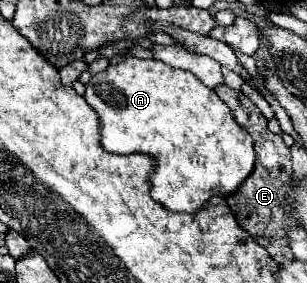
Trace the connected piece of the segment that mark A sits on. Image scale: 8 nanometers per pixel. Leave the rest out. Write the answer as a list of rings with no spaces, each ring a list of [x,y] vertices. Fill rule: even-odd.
[[[135,56],[125,58],[123,62],[109,66],[105,72],[95,74],[91,78],[91,82],[87,84],[87,92],[85,92],[85,100],[89,102],[89,106],[101,116],[101,146],[111,152],[111,154],[147,154],[155,160],[155,170],[149,176],[151,182],[151,198],[155,198],[155,202],[159,202],[163,208],[171,210],[171,212],[197,212],[199,208],[203,208],[203,204],[211,198],[211,196],[231,196],[239,190],[239,186],[245,182],[245,178],[253,172],[255,166],[255,152],[253,152],[253,140],[247,134],[247,130],[243,130],[233,118],[231,112],[227,110],[227,106],[221,102],[221,98],[207,88],[199,78],[195,78],[191,72],[181,70],[181,68],[171,68],[159,60],[141,60]]]

